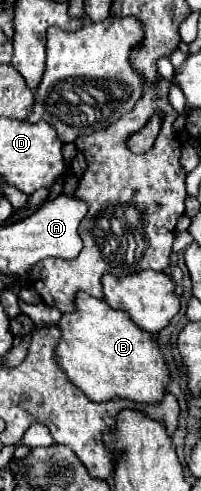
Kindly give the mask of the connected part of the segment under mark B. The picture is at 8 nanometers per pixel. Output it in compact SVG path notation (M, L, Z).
M83 291L77 293L73 305L75 311L63 313L57 323L61 339L55 349L55 359L67 379L89 401L125 397L139 403L159 403L163 399L169 373L165 369L157 337L141 331L123 311L111 309L101 299Z

